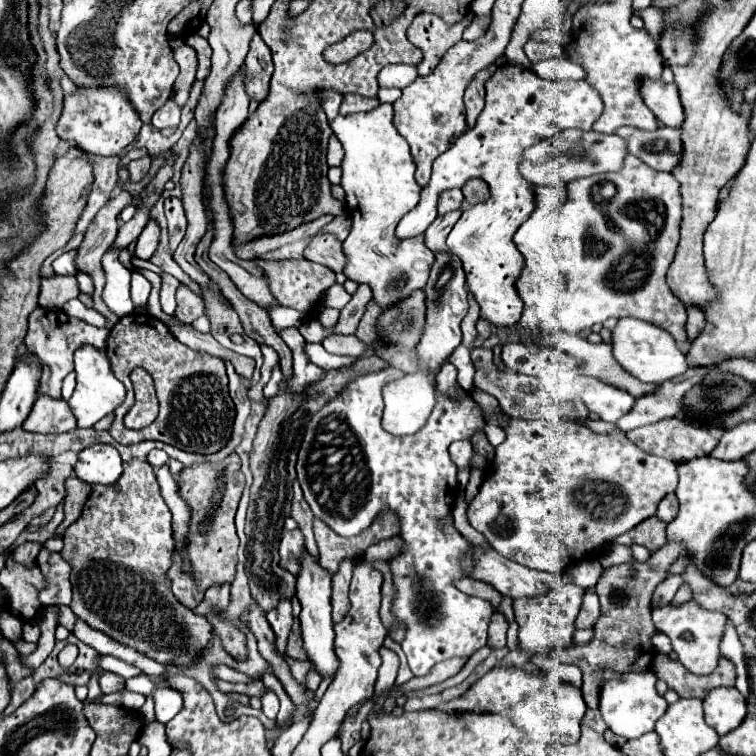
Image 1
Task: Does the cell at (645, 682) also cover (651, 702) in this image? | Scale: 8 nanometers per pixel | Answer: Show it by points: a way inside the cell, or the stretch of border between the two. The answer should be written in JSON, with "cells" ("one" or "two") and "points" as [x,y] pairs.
{"cells":"one","points":[[645,692]]}

